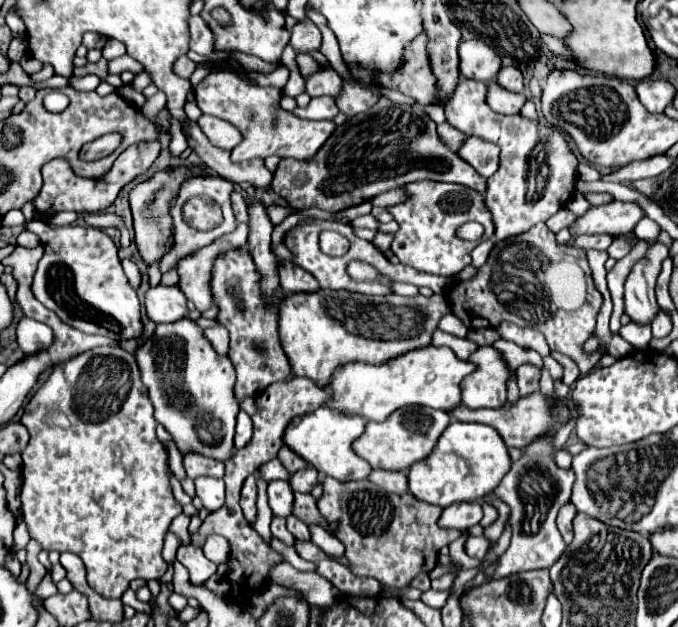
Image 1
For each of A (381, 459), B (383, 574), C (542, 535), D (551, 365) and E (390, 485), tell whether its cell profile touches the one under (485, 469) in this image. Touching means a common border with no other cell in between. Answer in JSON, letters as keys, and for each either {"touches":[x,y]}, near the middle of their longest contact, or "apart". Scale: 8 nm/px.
{"A":{"touches":[433,448]},"B":{"touches":[426,501]},"C":{"touches":[503,478]},"D":"apart","E":{"touches":[408,481]}}

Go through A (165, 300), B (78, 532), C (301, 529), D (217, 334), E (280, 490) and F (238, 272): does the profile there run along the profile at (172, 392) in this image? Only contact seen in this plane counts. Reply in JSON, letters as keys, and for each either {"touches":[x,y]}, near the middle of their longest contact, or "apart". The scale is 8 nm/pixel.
{"A":{"touches":[172,321]},"B":{"touches":[145,387]},"C":"apart","D":{"touches":[211,344]},"E":"apart","F":{"touches":[235,378]}}

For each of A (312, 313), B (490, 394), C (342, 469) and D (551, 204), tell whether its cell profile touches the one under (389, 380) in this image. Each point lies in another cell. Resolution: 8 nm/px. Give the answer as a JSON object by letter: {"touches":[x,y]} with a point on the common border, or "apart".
{"A":{"touches":[375,364]},"B":{"touches":[466,377]},"C":{"touches":[346,412]},"D":"apart"}

